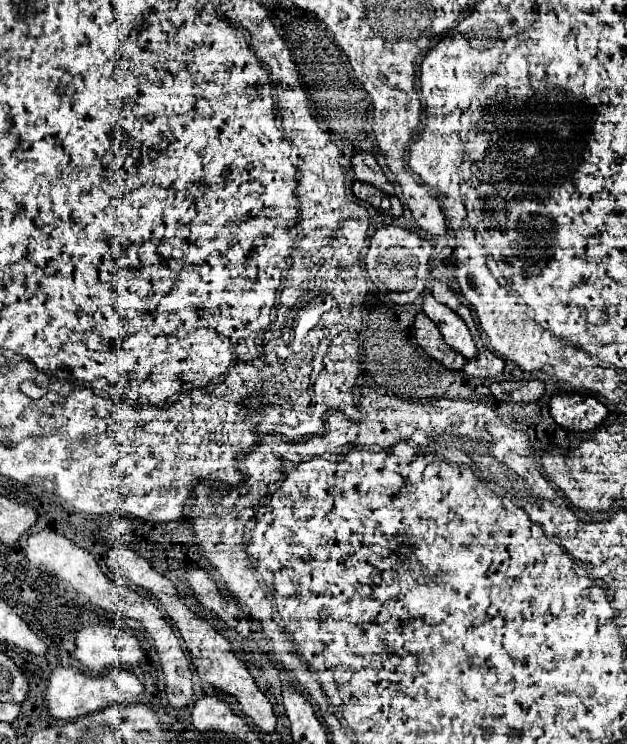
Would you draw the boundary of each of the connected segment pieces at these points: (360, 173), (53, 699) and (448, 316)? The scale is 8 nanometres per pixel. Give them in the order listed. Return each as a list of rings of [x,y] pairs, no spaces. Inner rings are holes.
[[[370,152],[354,154],[354,158],[352,158],[352,168],[354,168],[356,180],[370,184],[370,186],[382,190],[384,194],[390,194],[390,196],[396,194],[396,192],[394,192],[394,184],[388,182],[388,178],[384,176],[380,164],[376,162],[376,158],[374,158]]]
[[[56,668],[56,670],[52,670],[52,674],[46,682],[44,702],[46,702],[46,708],[50,710],[50,716],[54,716],[58,720],[74,720],[78,716],[84,716],[84,714],[90,714],[96,710],[104,710],[112,704],[128,704],[142,692],[144,692],[142,682],[124,668],[110,670],[108,674],[104,674],[100,678],[90,678],[82,672],[78,672],[76,668]]]
[[[426,294],[424,302],[422,302],[422,312],[438,326],[440,334],[444,336],[444,342],[450,348],[454,348],[468,360],[474,358],[474,354],[478,354],[472,334],[468,332],[468,326],[462,322],[462,318],[458,314],[454,314],[450,308],[436,302],[434,296],[430,296],[430,294]]]

